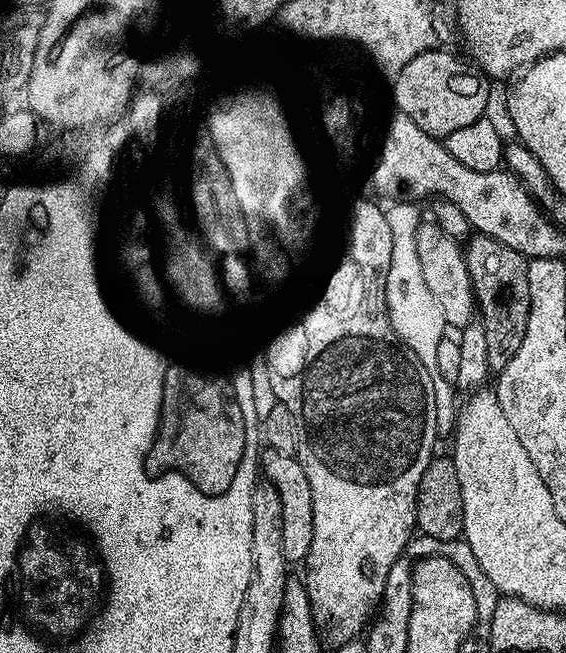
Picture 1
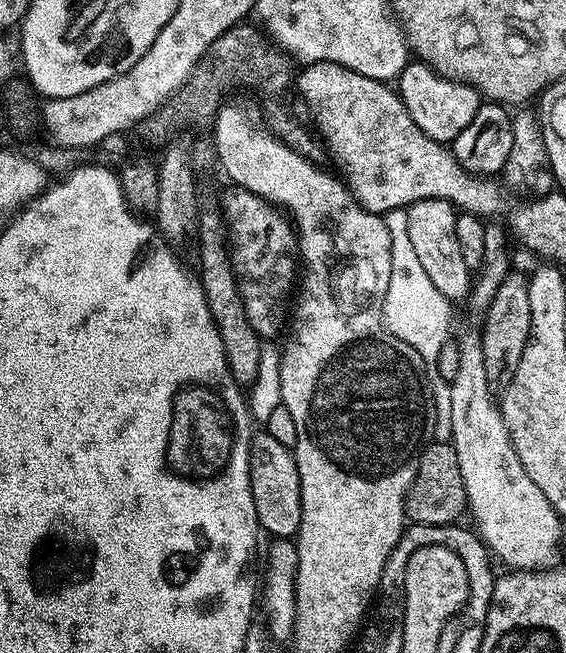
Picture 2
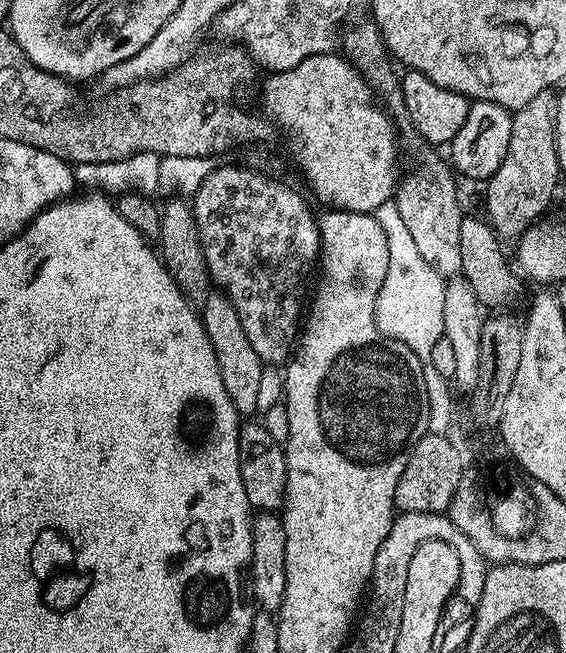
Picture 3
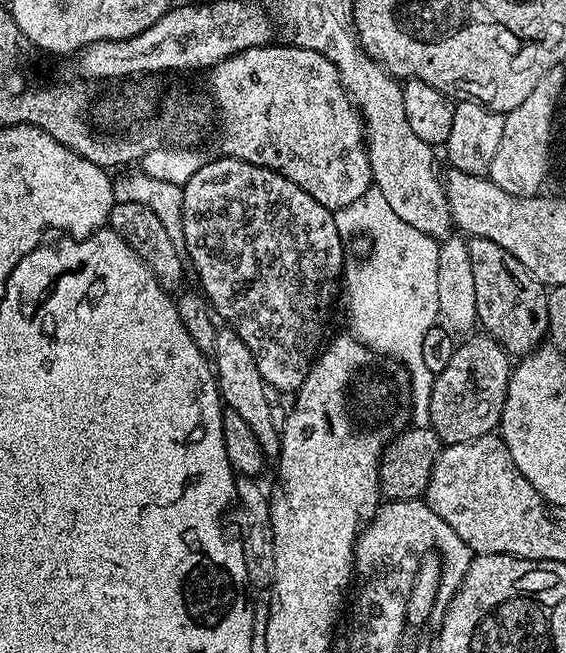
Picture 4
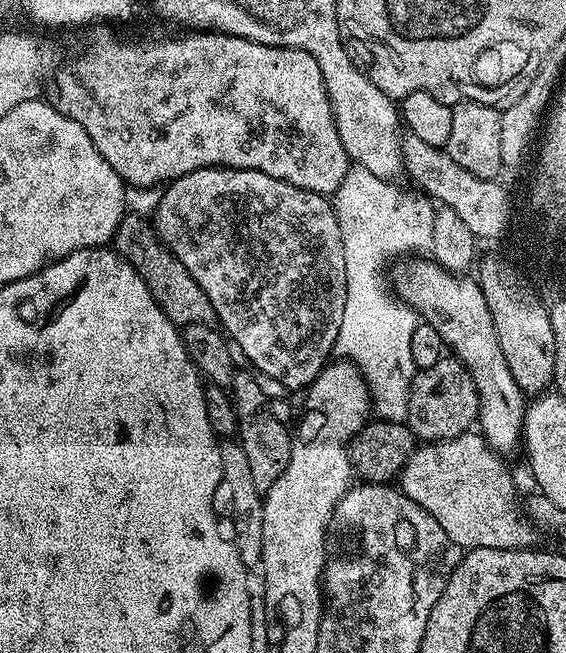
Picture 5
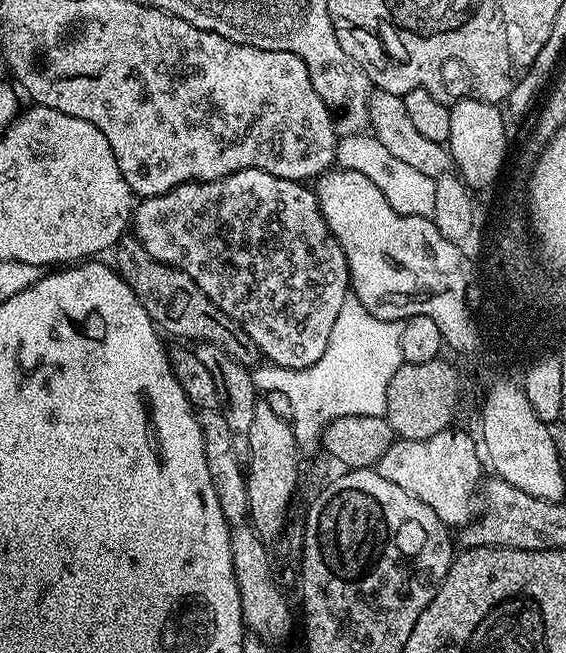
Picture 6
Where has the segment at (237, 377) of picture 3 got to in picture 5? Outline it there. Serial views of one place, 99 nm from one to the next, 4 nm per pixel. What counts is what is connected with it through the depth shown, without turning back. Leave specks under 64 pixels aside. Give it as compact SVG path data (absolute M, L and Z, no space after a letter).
M237 371L233 375L230 395L236 406L238 442L246 450L246 459L250 461L254 486L258 486L258 490L263 494L274 486L278 474L286 470L286 462L290 462L292 432L276 417L270 399L262 390L262 386L258 386L256 376L251 371L248 372Z

